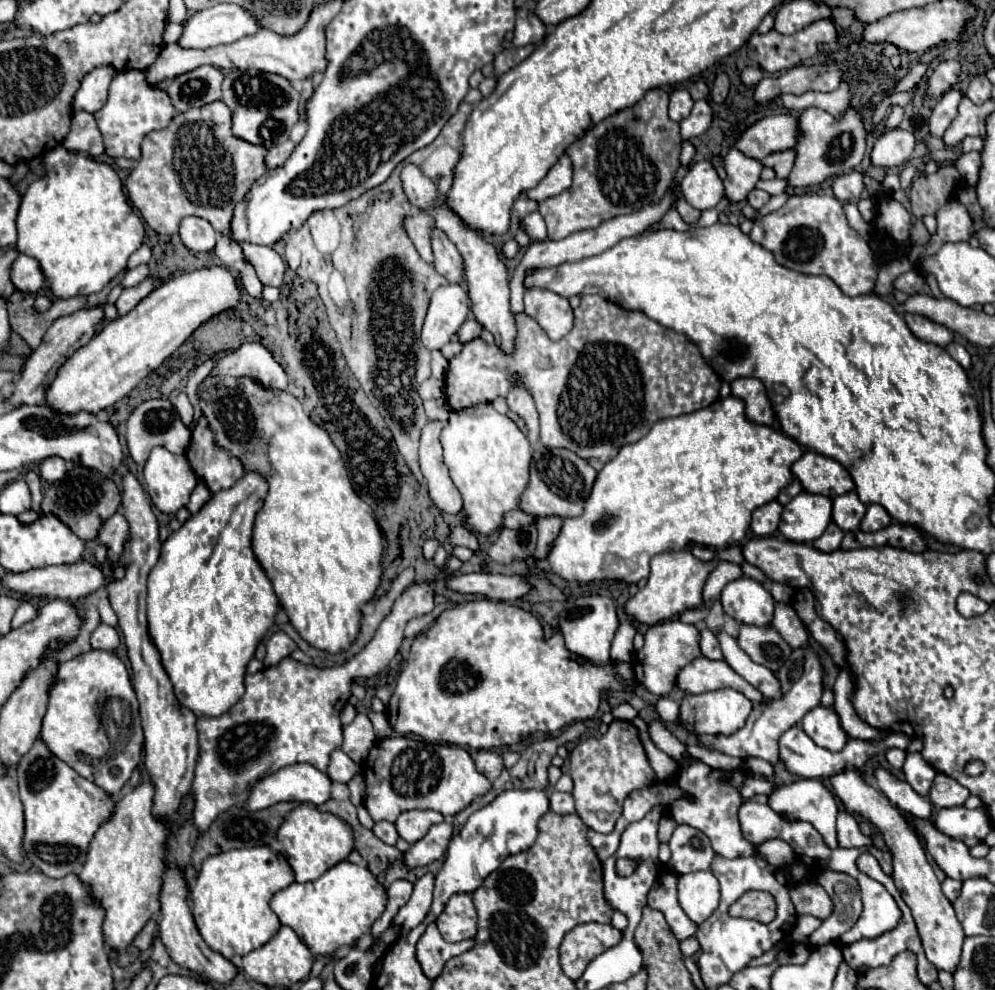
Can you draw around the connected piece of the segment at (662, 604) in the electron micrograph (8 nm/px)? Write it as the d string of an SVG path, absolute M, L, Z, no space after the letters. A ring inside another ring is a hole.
M688 550L666 552L652 558L652 568L648 582L636 596L630 596L624 604L624 612L638 624L654 626L662 620L668 620L676 614L682 614L690 608L698 608L702 604L702 584L706 576L712 572L716 562L700 562Z

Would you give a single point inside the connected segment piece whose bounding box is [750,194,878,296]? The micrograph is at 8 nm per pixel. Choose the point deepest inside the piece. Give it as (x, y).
(810, 234)

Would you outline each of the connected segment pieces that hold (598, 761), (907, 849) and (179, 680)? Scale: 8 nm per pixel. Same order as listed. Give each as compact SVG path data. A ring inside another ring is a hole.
M614 720L602 738L580 740L570 752L570 774L574 780L572 796L576 800L576 814L584 824L600 834L610 834L616 820L622 814L626 796L638 788L648 788L656 782L654 770L650 770L646 752L638 738L638 730L632 722Z
M840 772L840 774L832 776L830 782L832 782L832 788L834 788L834 794L844 802L848 812L856 812L856 814L862 814L864 818L872 820L872 824L878 826L880 832L884 834L884 840L886 840L886 844L888 844L888 848L892 852L892 858L894 858L892 878L896 882L896 888L902 894L902 900L912 910L912 916L916 920L922 946L926 950L926 958L938 970L954 974L958 964L960 964L962 942L964 942L966 936L964 936L962 926L960 926L960 922L956 918L952 902L946 900L946 896L942 894L940 882L938 882L938 878L934 874L934 868L930 866L930 862L924 856L924 846L922 846L920 838L910 828L904 814L896 806L892 806L890 800L884 794L880 794L876 788L872 788L864 780L862 774L858 774L858 772Z
M246 472L232 488L212 494L210 502L162 544L158 564L148 576L148 634L160 652L178 702L196 716L222 716L242 698L246 666L280 606L252 552L252 524L264 498L266 480L258 472Z

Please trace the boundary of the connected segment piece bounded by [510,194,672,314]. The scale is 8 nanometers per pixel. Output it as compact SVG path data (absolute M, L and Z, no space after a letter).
M666 194L658 204L648 204L646 208L642 208L642 212L632 212L630 216L616 216L614 220L608 220L606 224L600 224L598 228L590 230L590 232L576 232L574 236L568 236L564 240L542 240L542 242L532 242L522 258L522 262L518 264L512 280L510 280L510 300L512 300L512 312L522 312L524 310L524 302L522 302L522 296L524 296L524 286L522 286L522 280L524 280L524 272L528 268L546 268L546 266L558 266L558 264L564 264L564 262L578 262L582 258L590 258L590 256L596 256L596 254L602 254L606 248L618 244L620 240L624 238L632 238L632 236L638 236L642 234L650 224L658 222L662 218L662 214L670 208L670 194Z

